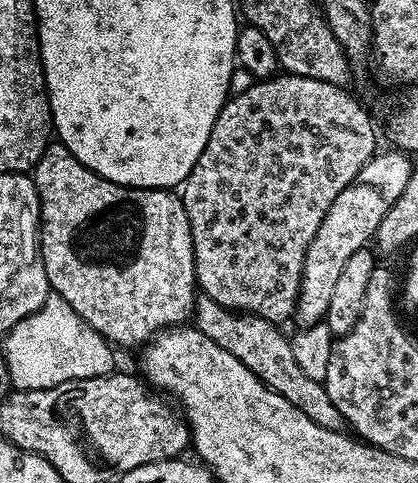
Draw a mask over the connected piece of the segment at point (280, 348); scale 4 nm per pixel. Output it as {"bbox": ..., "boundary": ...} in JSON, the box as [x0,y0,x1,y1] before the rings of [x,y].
{"bbox":[192,295,344,429],"boundary":[[[205,295],[197,298],[192,321],[201,333],[212,339],[212,343],[236,355],[236,359],[240,359],[240,363],[244,363],[248,371],[255,373],[272,391],[284,395],[284,399],[288,399],[292,407],[300,407],[300,411],[304,411],[304,415],[308,415],[312,423],[320,423],[320,427],[329,429],[343,428],[344,422],[340,411],[336,411],[336,403],[328,399],[325,384],[316,379],[308,379],[308,375],[304,375],[304,370],[292,355],[290,337],[282,334],[278,330],[281,328],[275,322],[253,315],[235,315]]]}

